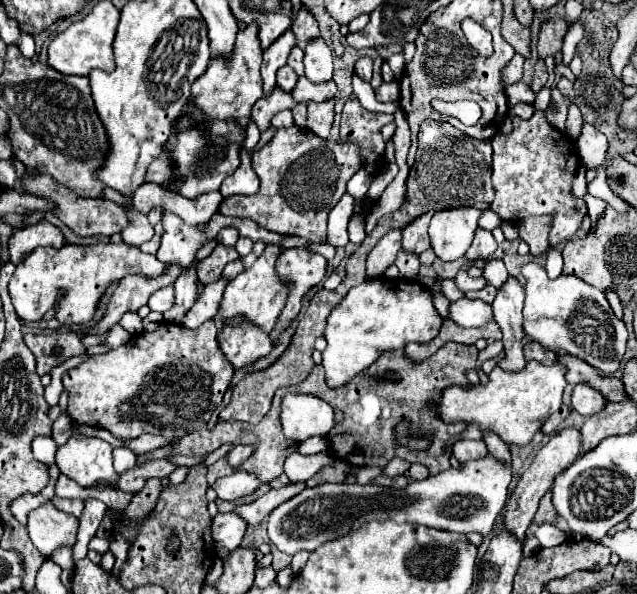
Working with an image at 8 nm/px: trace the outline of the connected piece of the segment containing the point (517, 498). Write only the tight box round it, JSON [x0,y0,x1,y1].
[505,427,583,539]

